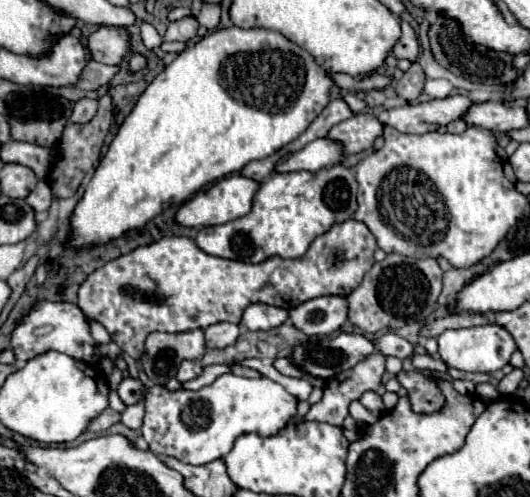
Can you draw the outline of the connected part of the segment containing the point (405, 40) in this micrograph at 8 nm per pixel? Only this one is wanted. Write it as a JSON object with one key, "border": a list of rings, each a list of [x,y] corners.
{"border":[[[402,23],[402,37],[396,43],[392,55],[396,59],[408,59],[410,63],[414,63],[418,59],[418,53],[420,53],[420,45],[418,45],[414,29],[408,23]]]}

